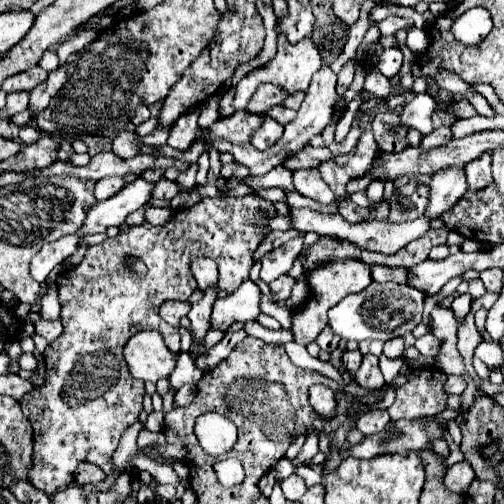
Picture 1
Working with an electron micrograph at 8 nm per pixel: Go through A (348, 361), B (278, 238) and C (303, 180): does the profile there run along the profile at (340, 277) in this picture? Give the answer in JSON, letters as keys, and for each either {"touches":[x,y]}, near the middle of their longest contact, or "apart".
{"A":"apart","B":"apart","C":"apart"}

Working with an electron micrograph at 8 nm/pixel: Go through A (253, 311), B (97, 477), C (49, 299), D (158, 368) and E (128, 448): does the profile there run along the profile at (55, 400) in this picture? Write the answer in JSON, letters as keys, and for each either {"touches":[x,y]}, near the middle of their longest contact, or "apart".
{"A":{"touches":[240,286]},"B":{"touches":[92,463]},"C":{"touches":[59,304]},"D":{"touches":[134,335]},"E":{"touches":[118,444]}}

